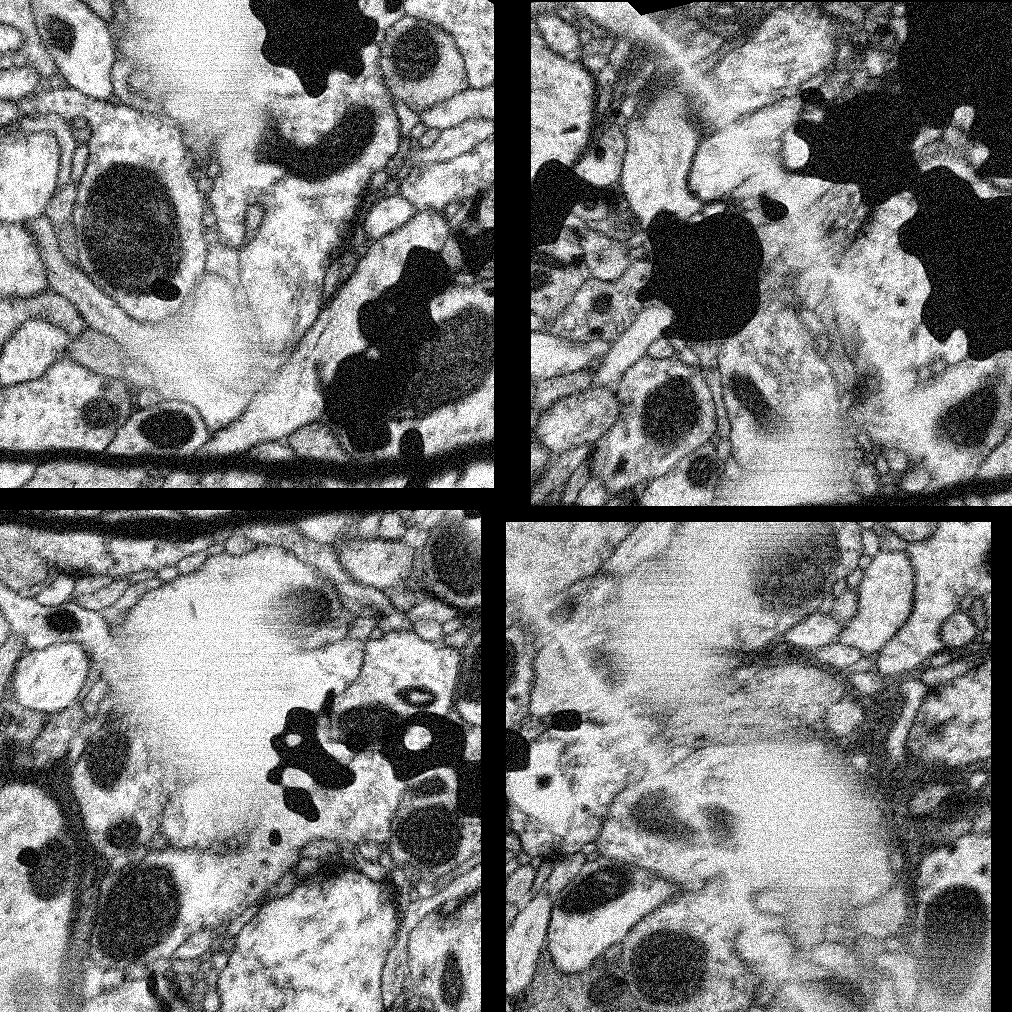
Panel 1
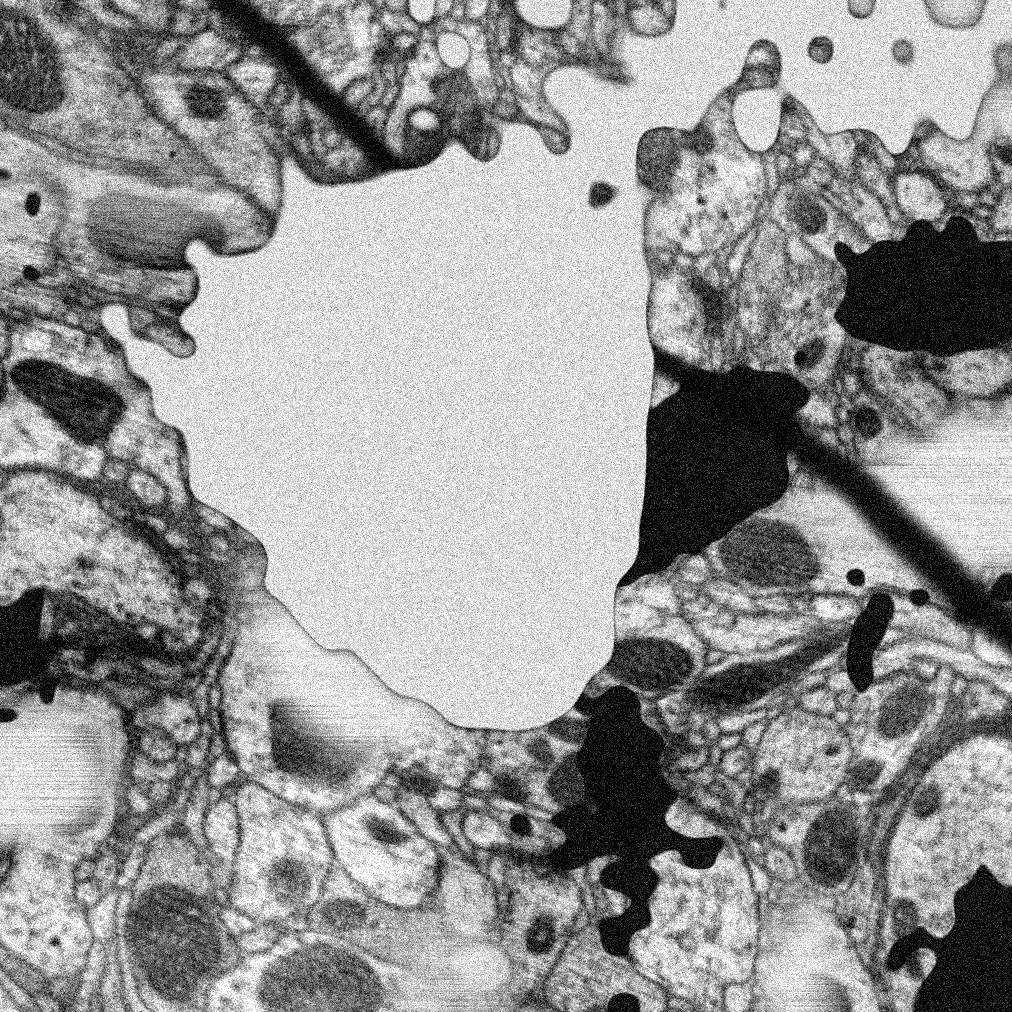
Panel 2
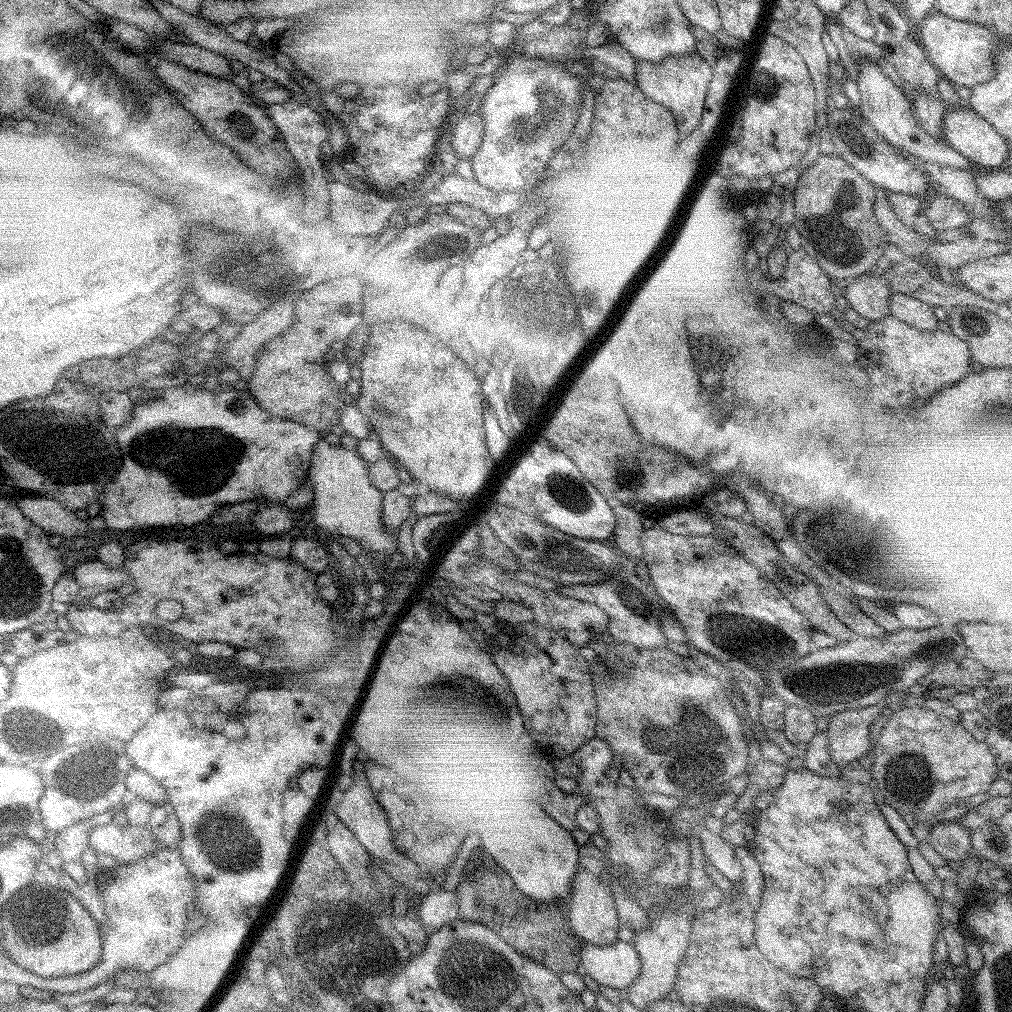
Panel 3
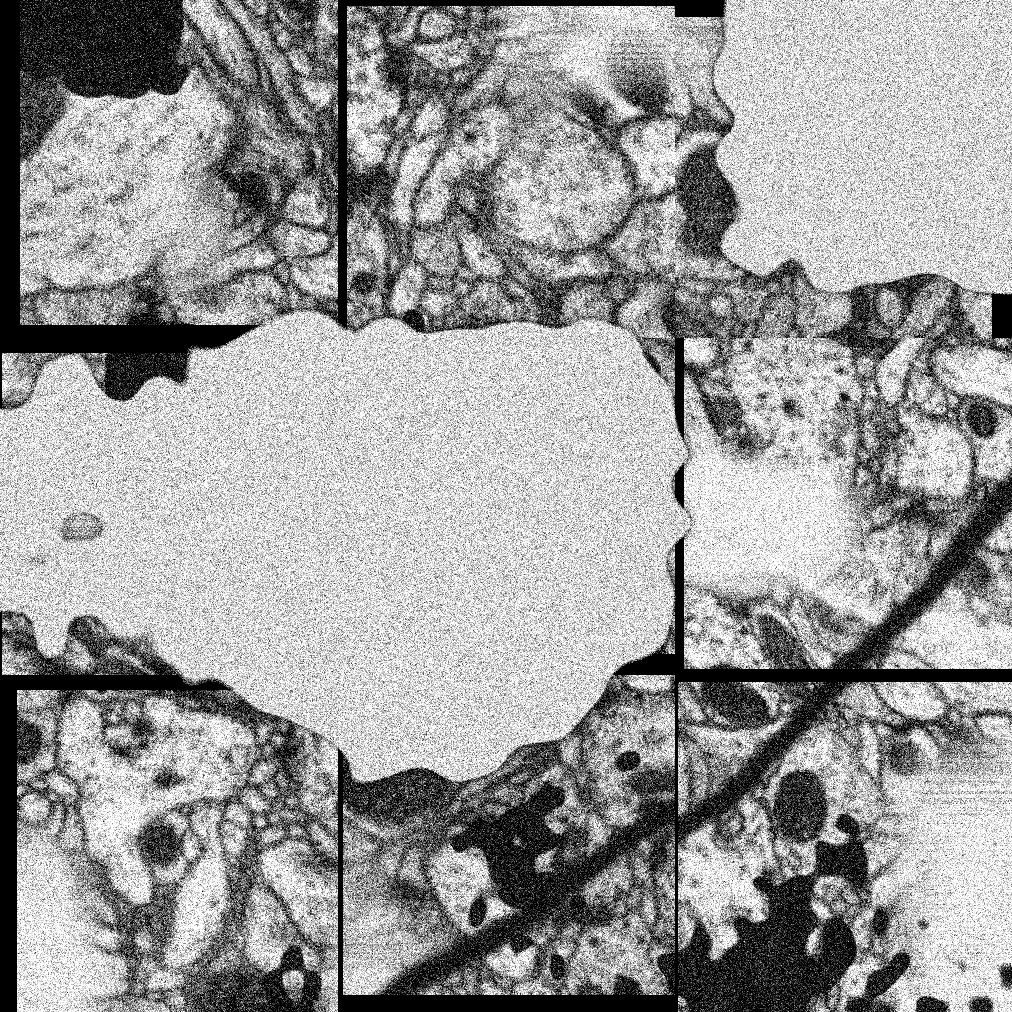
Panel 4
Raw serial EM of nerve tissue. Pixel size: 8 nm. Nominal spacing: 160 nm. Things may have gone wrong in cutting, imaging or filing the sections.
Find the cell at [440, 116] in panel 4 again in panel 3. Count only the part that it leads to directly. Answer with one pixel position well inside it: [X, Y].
[467, 134]

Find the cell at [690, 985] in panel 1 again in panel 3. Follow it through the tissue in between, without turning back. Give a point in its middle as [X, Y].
[429, 831]

